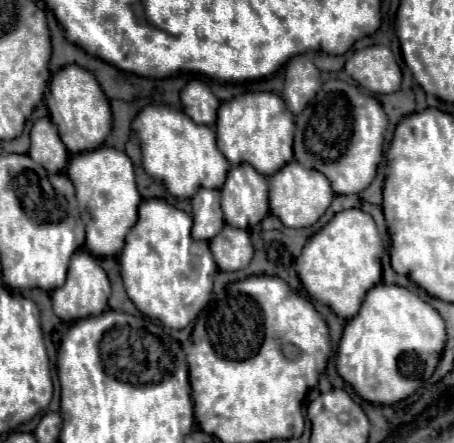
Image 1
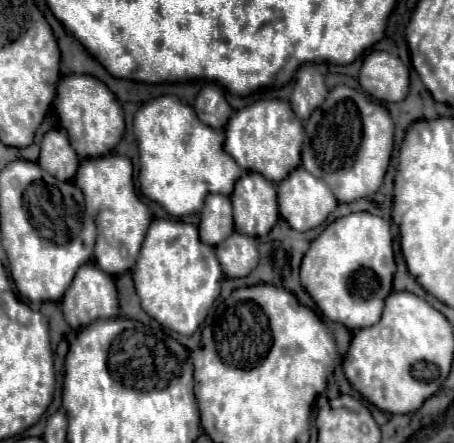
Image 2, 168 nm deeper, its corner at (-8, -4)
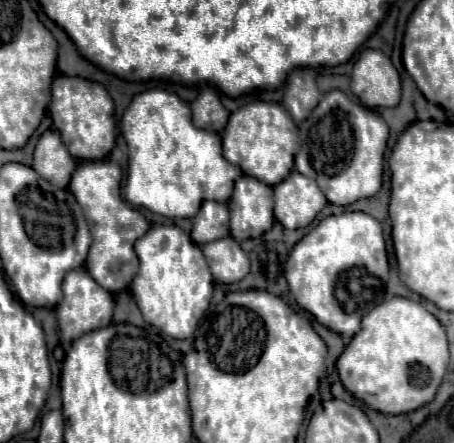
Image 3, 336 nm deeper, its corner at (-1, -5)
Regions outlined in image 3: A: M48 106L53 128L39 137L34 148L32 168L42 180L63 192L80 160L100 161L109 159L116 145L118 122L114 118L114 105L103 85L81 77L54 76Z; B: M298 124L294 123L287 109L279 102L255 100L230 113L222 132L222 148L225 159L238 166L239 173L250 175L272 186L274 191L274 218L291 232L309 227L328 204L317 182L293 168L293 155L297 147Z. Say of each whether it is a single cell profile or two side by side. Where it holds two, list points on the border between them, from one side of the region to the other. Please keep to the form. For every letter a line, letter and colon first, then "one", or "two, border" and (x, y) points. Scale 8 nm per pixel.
A: two, border (53, 129), (58, 132), (64, 146), (78, 161)
B: two, border (293, 169), (283, 180), (272, 186)

